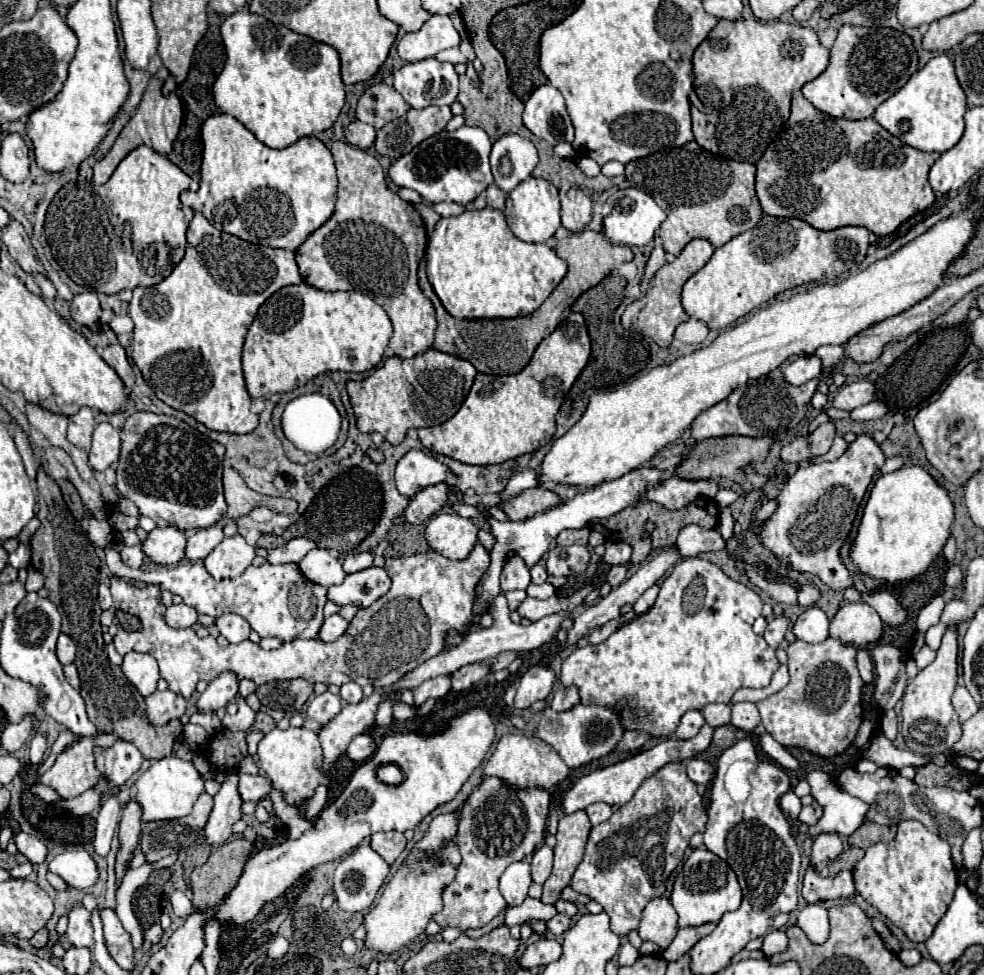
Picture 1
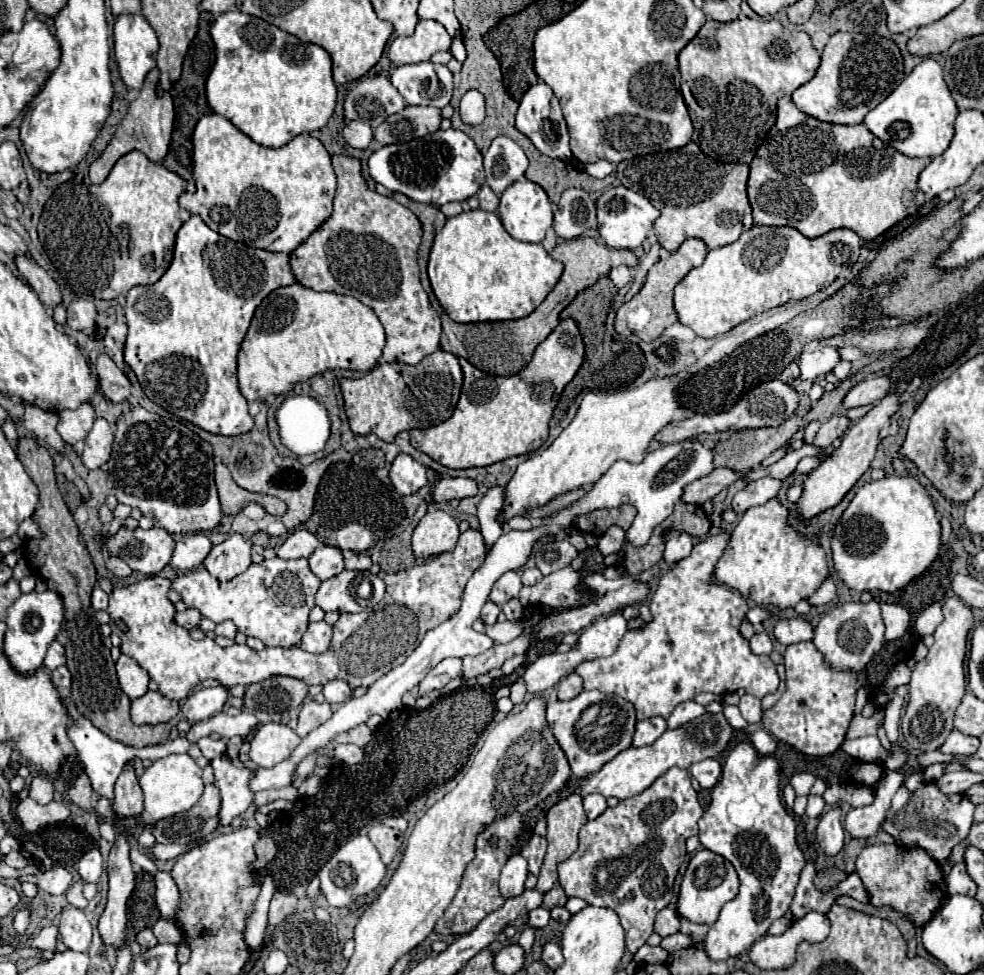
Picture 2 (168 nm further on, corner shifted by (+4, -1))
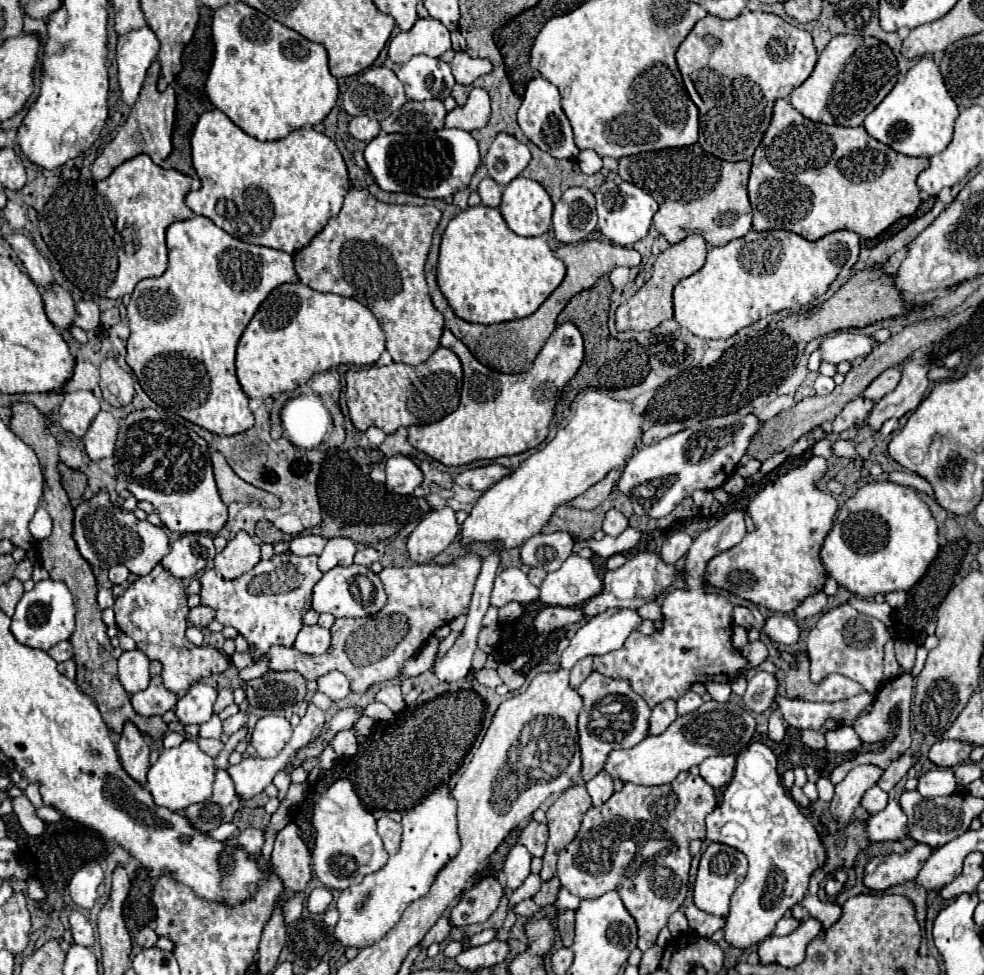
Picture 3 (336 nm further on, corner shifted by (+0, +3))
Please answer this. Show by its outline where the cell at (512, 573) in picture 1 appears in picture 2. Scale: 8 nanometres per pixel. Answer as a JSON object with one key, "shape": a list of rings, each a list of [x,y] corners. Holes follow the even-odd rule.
{"shape":[[[507,571],[505,575],[501,575],[501,579],[493,585],[493,591],[489,595],[489,599],[497,605],[507,603],[509,599],[517,597],[521,589],[521,575],[517,571]]]}

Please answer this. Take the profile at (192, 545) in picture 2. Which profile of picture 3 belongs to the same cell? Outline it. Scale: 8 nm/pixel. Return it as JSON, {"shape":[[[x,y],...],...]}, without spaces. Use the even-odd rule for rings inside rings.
{"shape":[[[185,533],[169,545],[169,553],[161,565],[171,575],[187,579],[205,571],[215,557],[213,537],[207,533]]]}

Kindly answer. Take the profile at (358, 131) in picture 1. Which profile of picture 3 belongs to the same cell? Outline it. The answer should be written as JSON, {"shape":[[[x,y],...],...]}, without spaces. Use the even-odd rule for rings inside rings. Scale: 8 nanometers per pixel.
{"shape":[[[353,117],[349,121],[349,133],[359,139],[359,141],[371,141],[379,135],[381,127],[377,119],[369,119],[369,117]]]}

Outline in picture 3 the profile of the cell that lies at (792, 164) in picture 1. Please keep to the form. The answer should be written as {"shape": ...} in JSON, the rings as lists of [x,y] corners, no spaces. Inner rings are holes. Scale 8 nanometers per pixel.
{"shape":[[[777,99],[773,107],[773,119],[753,153],[751,177],[749,177],[749,201],[753,207],[753,229],[793,231],[807,241],[817,241],[833,231],[849,229],[863,239],[873,239],[901,217],[909,217],[917,211],[919,187],[917,177],[929,167],[927,157],[907,157],[891,147],[869,137],[863,127],[823,125],[805,119],[791,107],[787,99]]]}

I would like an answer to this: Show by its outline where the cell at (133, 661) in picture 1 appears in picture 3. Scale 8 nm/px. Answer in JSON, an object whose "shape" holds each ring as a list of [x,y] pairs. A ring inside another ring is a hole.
{"shape":[[[125,651],[119,657],[119,681],[131,695],[147,689],[151,675],[149,675],[149,659],[143,651]]]}

